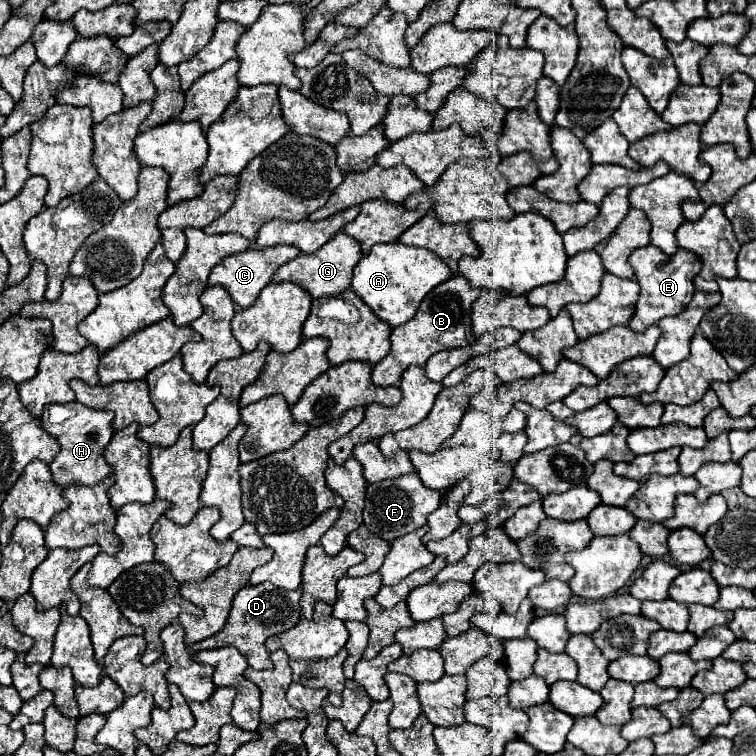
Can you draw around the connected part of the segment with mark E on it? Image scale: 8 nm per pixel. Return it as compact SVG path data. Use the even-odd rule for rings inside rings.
M650 244L633 252L629 258L629 264L635 268L637 282L641 286L637 312L629 322L631 330L643 332L649 326L657 324L665 316L677 316L679 312L685 310L685 304L691 302L689 292L695 290L693 278L701 270L701 260L693 252L679 250L675 256L668 256L660 248Z

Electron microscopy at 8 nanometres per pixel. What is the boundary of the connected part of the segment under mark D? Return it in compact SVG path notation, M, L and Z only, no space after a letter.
M257 584L257 586L245 586L239 590L239 594L233 600L233 610L229 614L227 624L213 636L191 644L191 652L199 650L211 650L221 646L235 646L249 662L253 670L271 670L273 664L269 660L269 652L265 648L265 640L273 634L281 634L289 628L293 628L301 620L301 590L283 590L273 584Z

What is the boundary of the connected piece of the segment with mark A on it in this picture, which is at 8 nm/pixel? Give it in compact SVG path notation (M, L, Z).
M401 242L375 244L367 256L359 260L353 270L351 290L389 326L403 324L417 314L421 300L439 284L449 280L453 272L433 252L425 248L411 248Z

